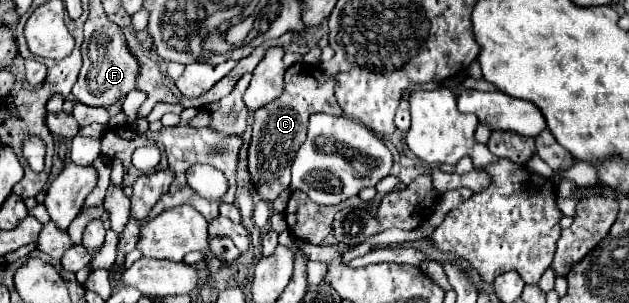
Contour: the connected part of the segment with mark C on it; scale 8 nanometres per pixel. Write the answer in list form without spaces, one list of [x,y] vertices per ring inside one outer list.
[[[295,63],[285,71],[285,91],[279,101],[255,111],[253,139],[249,145],[249,171],[261,199],[273,201],[279,193],[289,189],[291,161],[299,145],[305,141],[309,117],[319,111],[335,111],[335,115],[341,115],[341,109],[333,97],[333,85],[333,77],[325,75],[319,67]]]

